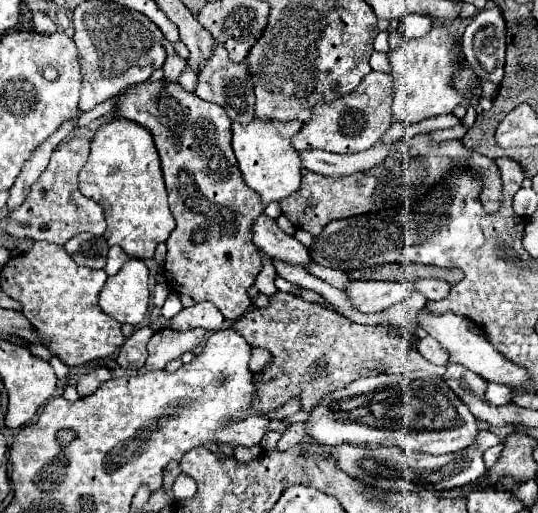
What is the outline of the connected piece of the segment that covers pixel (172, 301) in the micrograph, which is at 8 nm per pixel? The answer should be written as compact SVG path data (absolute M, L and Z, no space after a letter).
M171 293L169 297L167 297L167 301L165 301L165 305L161 307L161 315L169 321L169 319L173 319L179 311L181 311L183 307L181 307L181 301L179 301L179 297L175 295L175 293Z

